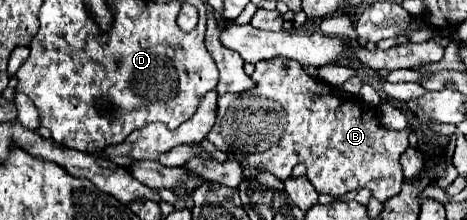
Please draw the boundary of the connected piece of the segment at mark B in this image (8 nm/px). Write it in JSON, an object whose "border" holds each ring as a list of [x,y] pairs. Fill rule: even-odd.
{"border":[[[288,58],[258,62],[252,78],[256,86],[252,86],[250,90],[242,94],[218,96],[216,122],[206,136],[216,148],[220,148],[222,152],[230,152],[230,158],[240,162],[242,166],[246,164],[254,166],[256,170],[270,170],[282,182],[292,174],[292,168],[302,162],[308,168],[308,180],[320,194],[342,196],[356,188],[368,188],[374,198],[386,202],[400,192],[404,180],[398,160],[410,146],[410,134],[416,132],[412,126],[404,130],[386,128],[380,122],[378,108],[362,102],[360,98],[342,94],[338,86],[308,76],[298,62]]]}

